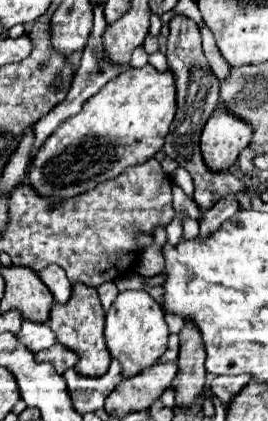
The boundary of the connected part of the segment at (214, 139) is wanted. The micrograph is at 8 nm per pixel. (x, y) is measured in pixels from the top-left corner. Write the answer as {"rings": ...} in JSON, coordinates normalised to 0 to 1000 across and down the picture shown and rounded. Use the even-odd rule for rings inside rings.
{"rings":[[[813,252],[769,290],[746,328],[761,390],[791,409],[851,404],[881,390],[888,366],[933,342],[933,333],[940,304]]]}

